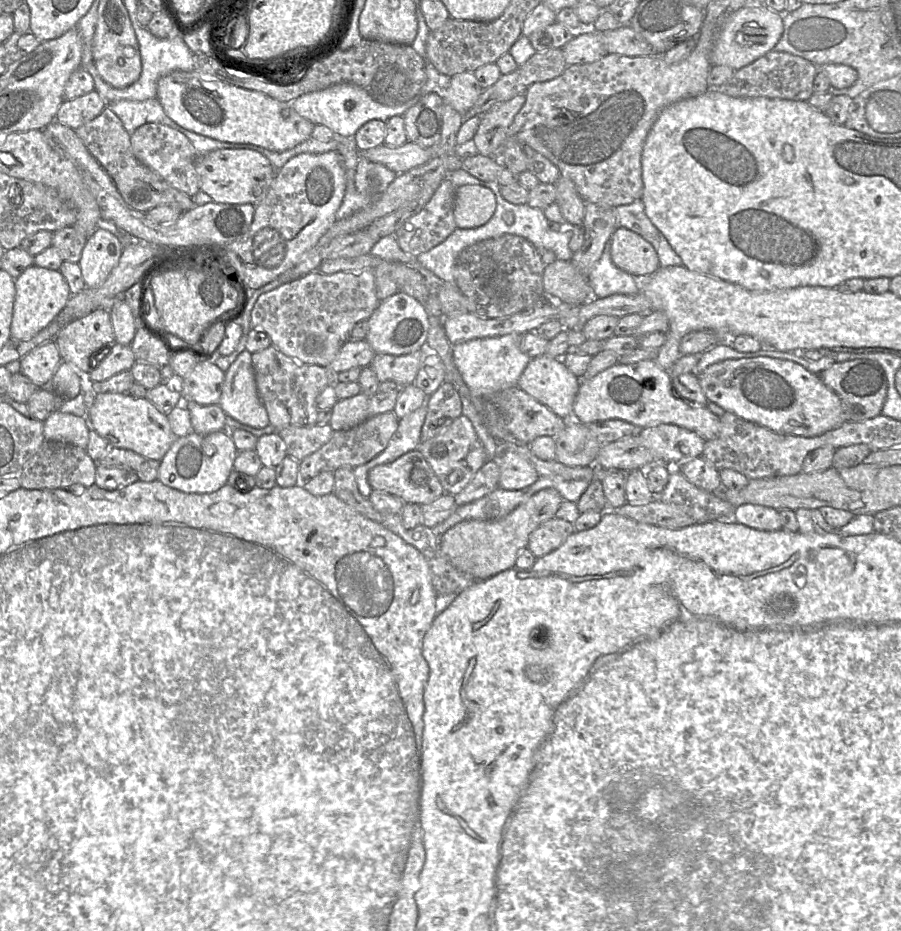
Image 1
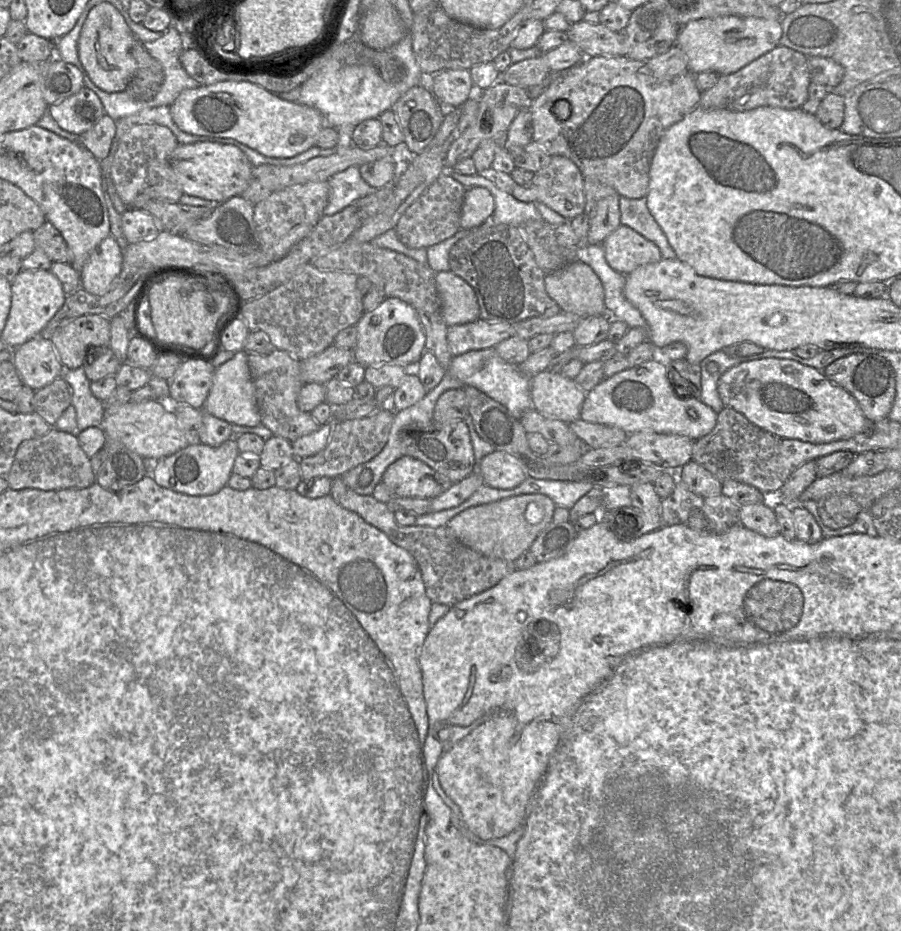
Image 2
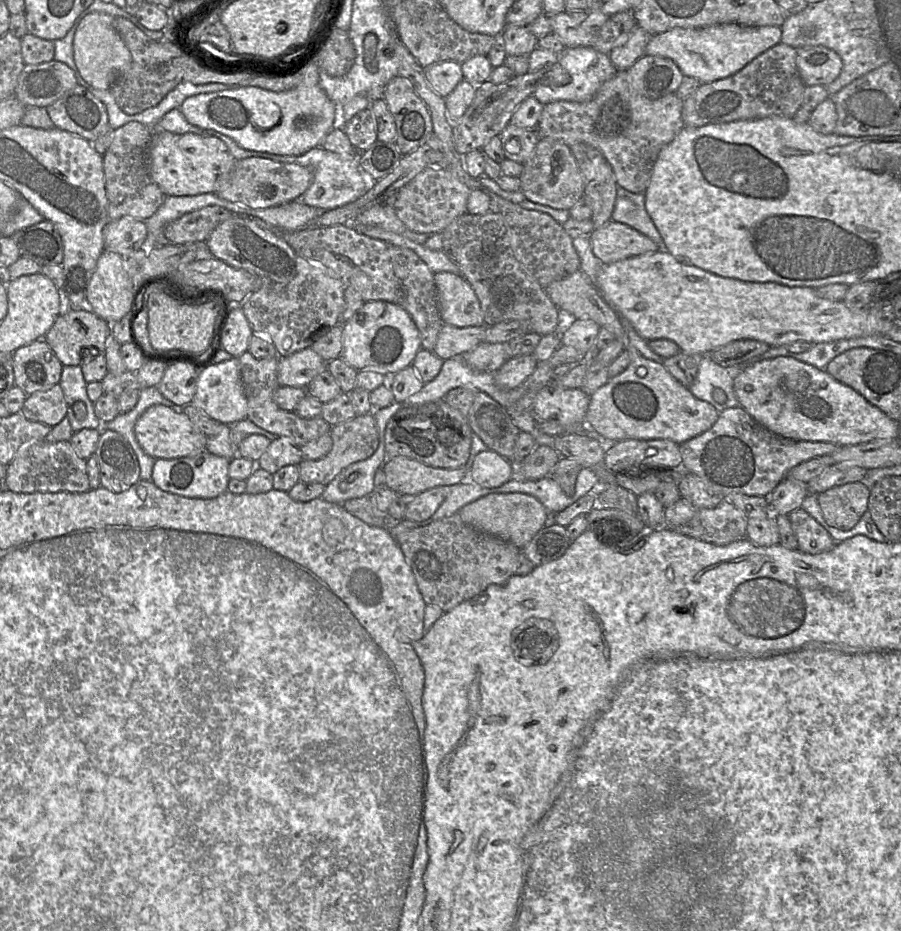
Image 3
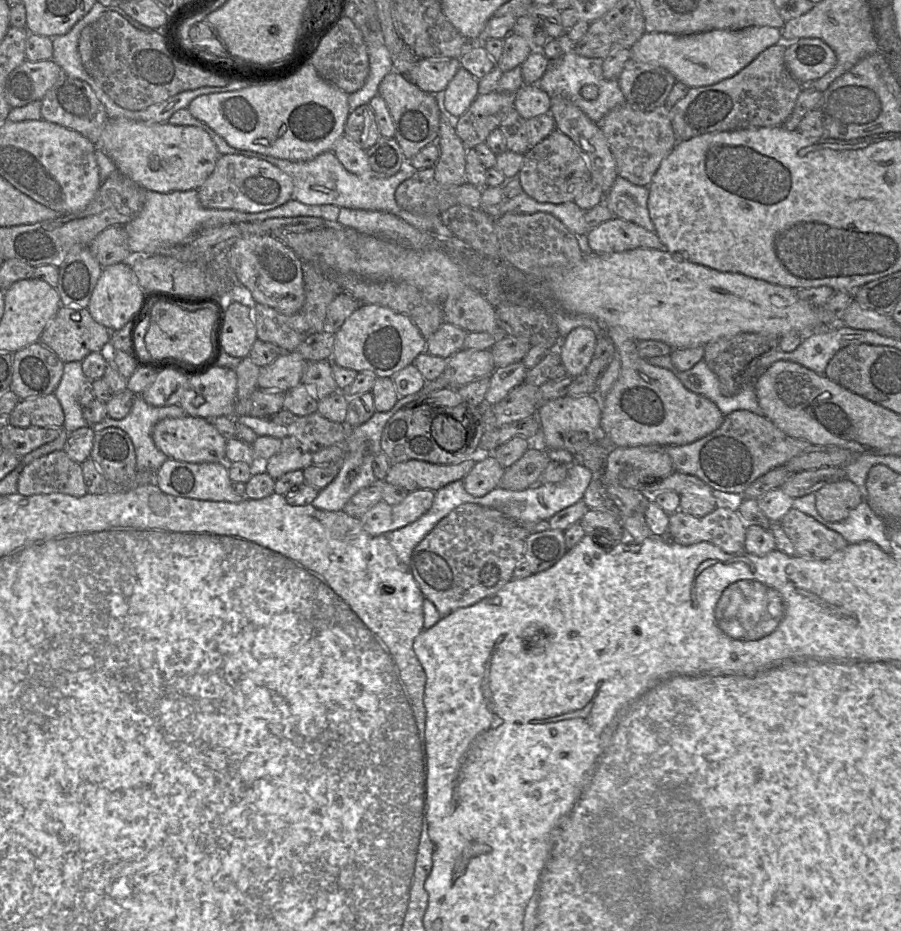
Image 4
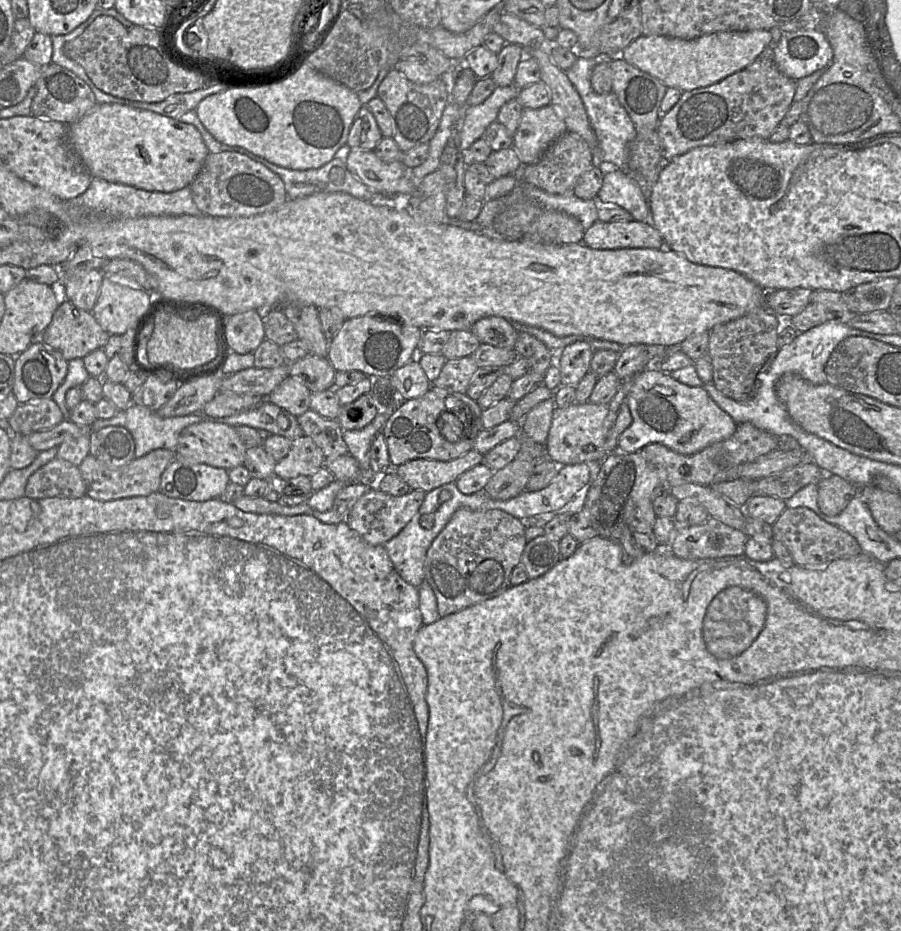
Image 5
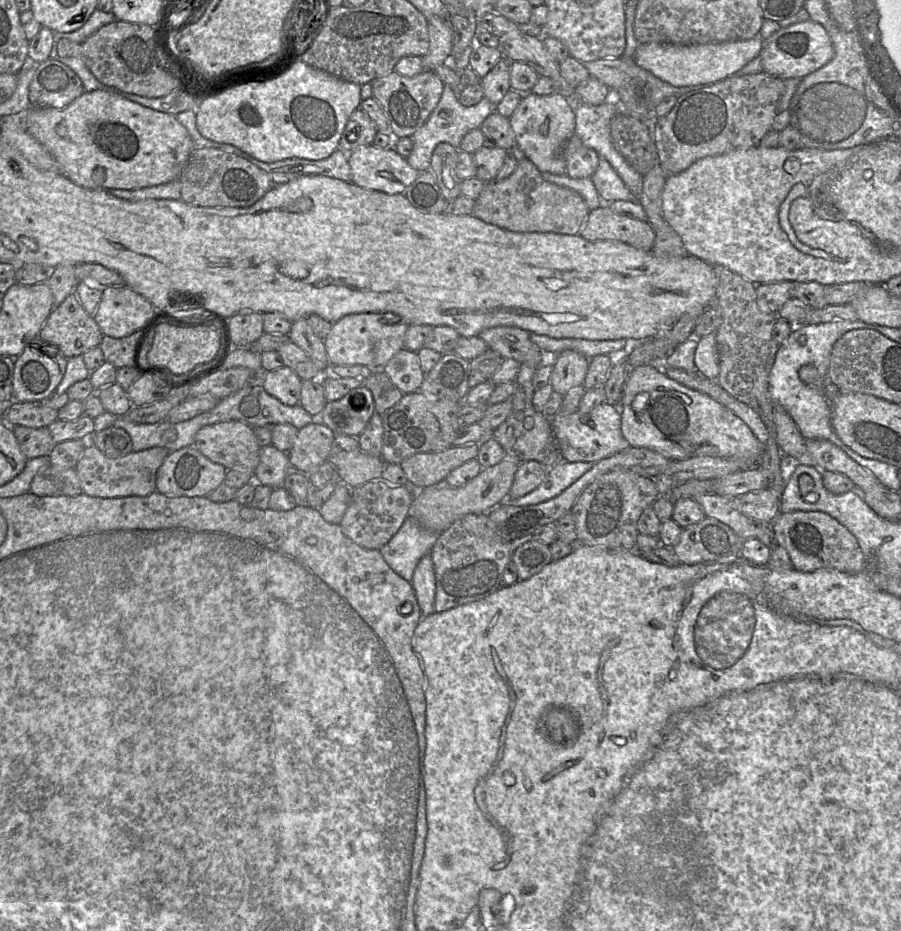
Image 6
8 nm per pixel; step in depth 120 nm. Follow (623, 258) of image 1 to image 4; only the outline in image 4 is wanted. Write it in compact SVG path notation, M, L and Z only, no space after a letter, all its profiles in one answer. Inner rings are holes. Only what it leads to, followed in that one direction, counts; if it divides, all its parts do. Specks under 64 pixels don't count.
M617 217L590 230L587 237L595 253L616 253L637 248L663 249L655 232Z

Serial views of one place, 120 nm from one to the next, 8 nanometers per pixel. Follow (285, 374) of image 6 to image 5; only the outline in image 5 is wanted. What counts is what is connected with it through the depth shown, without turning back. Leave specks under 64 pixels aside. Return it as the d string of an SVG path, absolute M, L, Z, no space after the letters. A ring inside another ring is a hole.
M286 377L268 396L271 403L298 417L310 409L311 391L299 379Z

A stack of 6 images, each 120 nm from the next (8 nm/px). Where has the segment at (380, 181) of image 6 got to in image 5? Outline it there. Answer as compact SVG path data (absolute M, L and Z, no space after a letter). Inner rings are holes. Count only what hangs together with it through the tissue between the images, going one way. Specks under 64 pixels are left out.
M360 148L349 149L345 164L372 191L387 196L397 194L397 184L410 170L401 161L386 163L374 151Z

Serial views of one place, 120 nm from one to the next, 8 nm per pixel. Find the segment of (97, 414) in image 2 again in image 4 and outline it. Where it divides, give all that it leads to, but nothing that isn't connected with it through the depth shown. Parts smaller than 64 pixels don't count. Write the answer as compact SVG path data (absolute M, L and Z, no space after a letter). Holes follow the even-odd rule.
M81 362L64 363L62 378L54 392L64 412L63 429L71 433L89 426L79 404L79 392L87 377L82 371Z

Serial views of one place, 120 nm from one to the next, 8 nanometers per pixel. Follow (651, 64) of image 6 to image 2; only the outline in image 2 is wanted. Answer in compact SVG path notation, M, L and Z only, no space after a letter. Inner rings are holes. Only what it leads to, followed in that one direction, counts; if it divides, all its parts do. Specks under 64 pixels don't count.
M720 16L689 21L680 28L674 46L685 53L688 71L693 74L708 71L727 75L777 47L781 35L782 27L778 20Z

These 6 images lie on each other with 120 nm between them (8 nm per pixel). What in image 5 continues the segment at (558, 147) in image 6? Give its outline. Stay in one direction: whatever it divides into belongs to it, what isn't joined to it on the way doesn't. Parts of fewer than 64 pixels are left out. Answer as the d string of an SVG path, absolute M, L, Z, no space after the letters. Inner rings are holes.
M551 104L539 109L522 108L512 147L522 164L532 164L565 132L565 122Z

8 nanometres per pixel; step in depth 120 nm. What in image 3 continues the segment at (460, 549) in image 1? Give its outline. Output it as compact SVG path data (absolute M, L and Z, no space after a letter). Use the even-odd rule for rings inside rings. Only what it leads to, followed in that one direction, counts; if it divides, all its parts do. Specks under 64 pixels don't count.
M524 493L489 494L458 511L462 521L485 534L501 538L523 549L544 527L547 509L535 497Z

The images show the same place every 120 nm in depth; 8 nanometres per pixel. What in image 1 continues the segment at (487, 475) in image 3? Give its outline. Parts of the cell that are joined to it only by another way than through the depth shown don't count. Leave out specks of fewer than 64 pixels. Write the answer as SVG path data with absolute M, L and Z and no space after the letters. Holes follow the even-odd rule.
M499 449L499 453L493 460L500 470L499 487L502 489L521 490L539 479L531 463L515 452Z

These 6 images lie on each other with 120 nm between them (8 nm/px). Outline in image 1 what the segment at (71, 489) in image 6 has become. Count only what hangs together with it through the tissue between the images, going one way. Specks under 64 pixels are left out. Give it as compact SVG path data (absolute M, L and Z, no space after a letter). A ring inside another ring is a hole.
M44 440L37 452L28 459L18 475L22 488L25 489L56 489L90 487L95 483L97 462L86 452L86 449L58 440Z

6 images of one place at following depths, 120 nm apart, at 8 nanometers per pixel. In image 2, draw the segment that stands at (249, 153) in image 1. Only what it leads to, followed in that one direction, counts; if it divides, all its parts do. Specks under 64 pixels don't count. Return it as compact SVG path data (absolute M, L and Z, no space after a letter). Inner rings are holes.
M213 142L178 144L170 156L170 165L184 194L223 203L241 195L247 188L253 165L234 145Z

